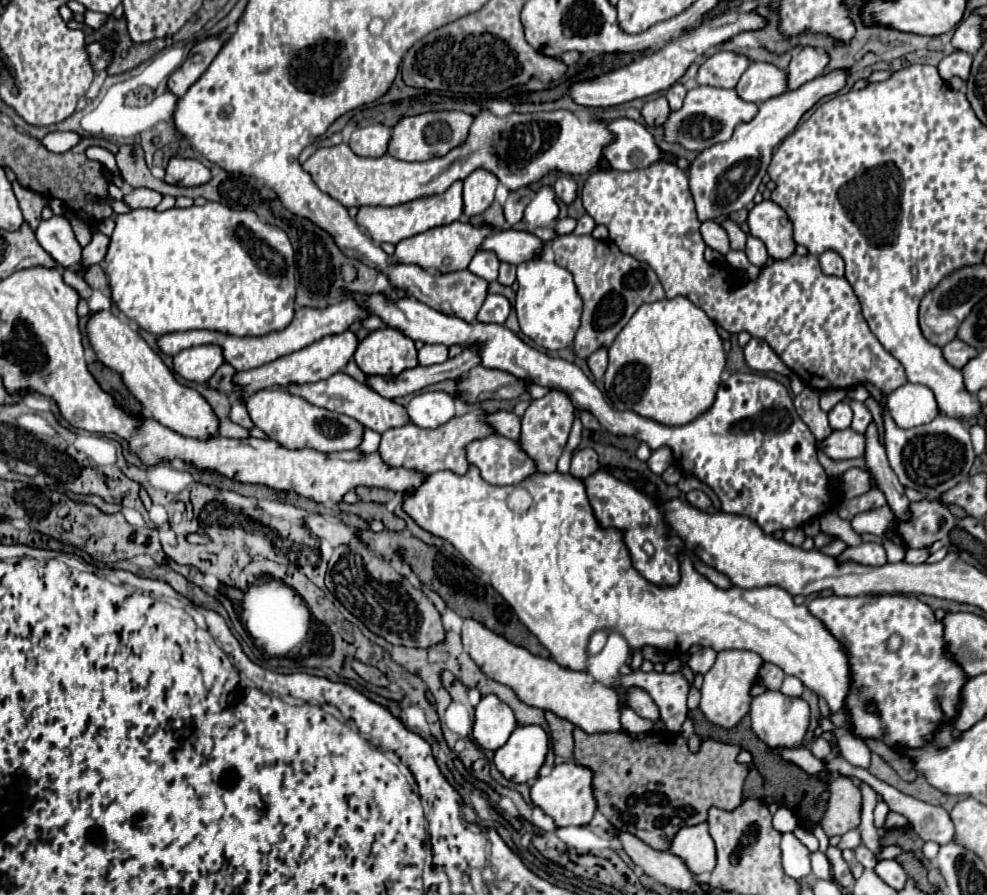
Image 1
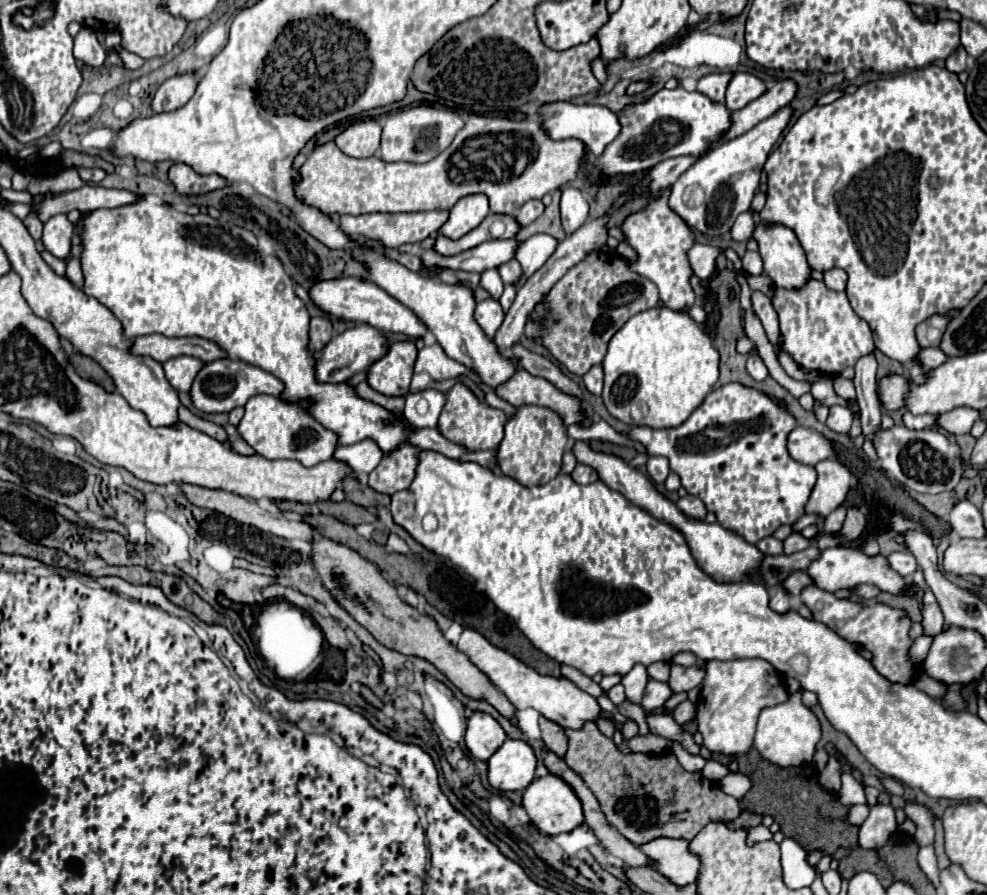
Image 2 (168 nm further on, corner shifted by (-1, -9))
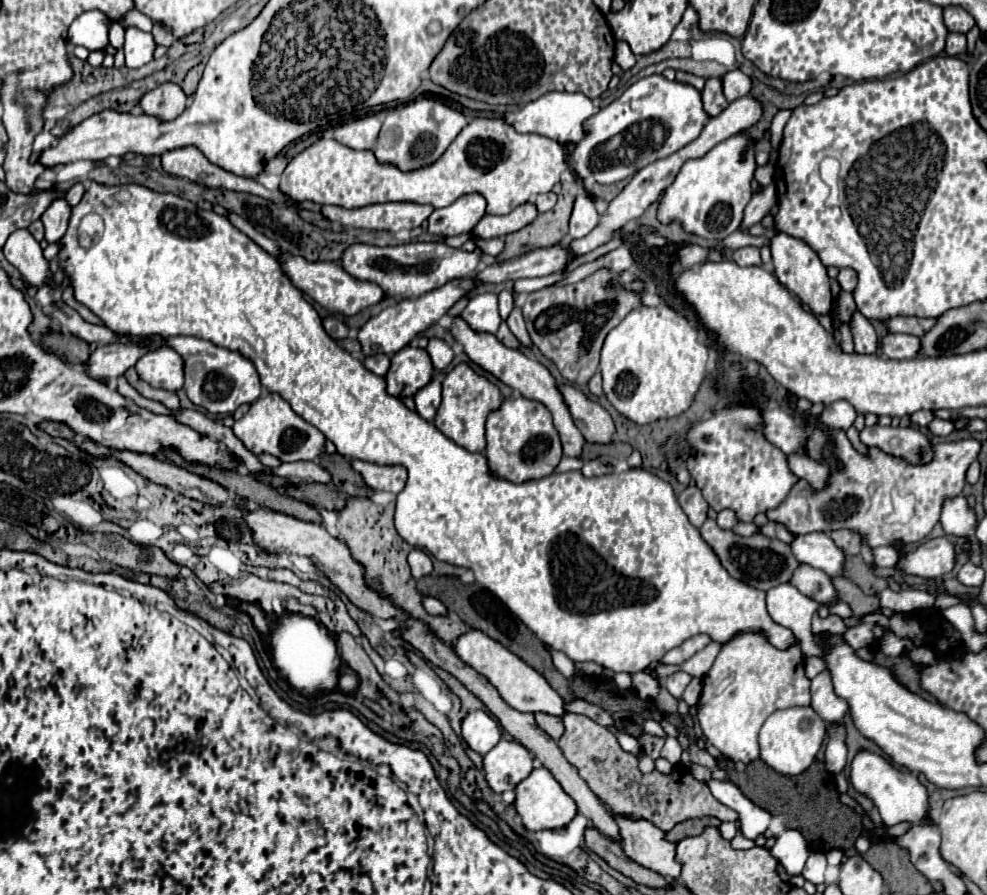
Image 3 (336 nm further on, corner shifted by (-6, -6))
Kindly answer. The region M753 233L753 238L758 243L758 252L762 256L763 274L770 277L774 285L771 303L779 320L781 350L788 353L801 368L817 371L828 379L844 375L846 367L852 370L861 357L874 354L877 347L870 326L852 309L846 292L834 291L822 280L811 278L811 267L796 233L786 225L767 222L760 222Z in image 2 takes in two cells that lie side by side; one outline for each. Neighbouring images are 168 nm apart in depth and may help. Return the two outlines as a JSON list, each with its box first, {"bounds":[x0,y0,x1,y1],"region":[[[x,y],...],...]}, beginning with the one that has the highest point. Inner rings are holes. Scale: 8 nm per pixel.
[{"bounds":[753,222,811,289],"region":[[[760,222],[753,233],[753,238],[758,243],[758,252],[762,256],[763,274],[772,279],[774,286],[794,289],[811,279],[810,264],[792,229],[779,223]]]},{"bounds":[771,278,876,379],"region":[[[811,278],[794,289],[774,286],[771,303],[779,320],[781,350],[788,353],[801,368],[817,371],[821,376],[833,379],[844,375],[846,367],[852,370],[861,357],[871,356],[876,351],[870,326],[852,309],[847,293],[830,289],[822,280]]]}]

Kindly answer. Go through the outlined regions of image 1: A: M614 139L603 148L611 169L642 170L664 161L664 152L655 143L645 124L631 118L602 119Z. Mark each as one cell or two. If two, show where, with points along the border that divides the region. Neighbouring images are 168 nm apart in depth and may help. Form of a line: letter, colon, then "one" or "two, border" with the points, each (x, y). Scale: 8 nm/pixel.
A: one

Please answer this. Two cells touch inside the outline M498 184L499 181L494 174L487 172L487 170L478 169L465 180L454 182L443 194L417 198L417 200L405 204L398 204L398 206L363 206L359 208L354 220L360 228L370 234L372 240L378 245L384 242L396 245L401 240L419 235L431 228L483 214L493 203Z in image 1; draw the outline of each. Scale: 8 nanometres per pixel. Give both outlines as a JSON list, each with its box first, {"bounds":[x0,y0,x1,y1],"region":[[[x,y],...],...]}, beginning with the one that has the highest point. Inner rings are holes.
[{"bounds":[462,169,499,220],"region":[[[478,169],[463,183],[463,215],[462,220],[483,214],[494,201],[495,189],[499,181],[487,170]]]},{"bounds":[354,181,463,245],"region":[[[462,181],[454,182],[450,188],[447,188],[443,194],[434,194],[426,198],[417,198],[405,204],[398,206],[363,206],[359,208],[354,220],[360,228],[366,230],[372,240],[378,245],[384,242],[390,244],[399,244],[401,240],[416,236],[421,232],[426,232],[431,228],[445,226],[457,220],[462,220],[463,215],[463,183]]]}]

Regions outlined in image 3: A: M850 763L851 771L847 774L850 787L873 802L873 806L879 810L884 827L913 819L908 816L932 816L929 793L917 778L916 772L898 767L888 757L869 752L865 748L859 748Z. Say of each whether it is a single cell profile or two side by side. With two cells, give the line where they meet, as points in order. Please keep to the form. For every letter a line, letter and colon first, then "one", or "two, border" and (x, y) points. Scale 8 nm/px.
A: one

